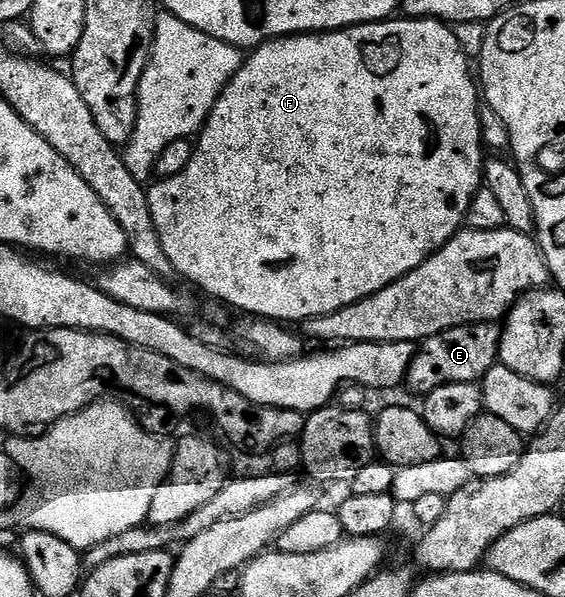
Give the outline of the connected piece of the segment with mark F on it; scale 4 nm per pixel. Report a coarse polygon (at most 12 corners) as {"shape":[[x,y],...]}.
{"shape":[[453,28],[267,39],[148,189],[179,278],[304,323],[484,185]]}

